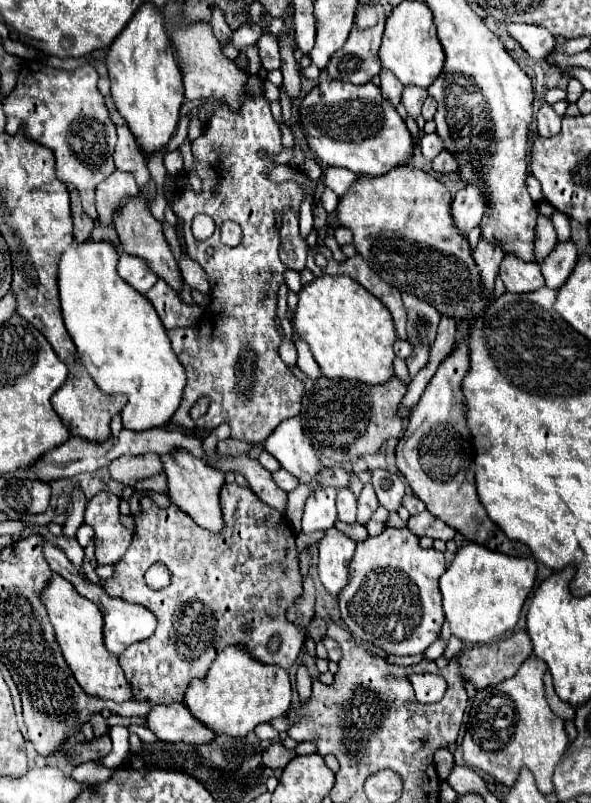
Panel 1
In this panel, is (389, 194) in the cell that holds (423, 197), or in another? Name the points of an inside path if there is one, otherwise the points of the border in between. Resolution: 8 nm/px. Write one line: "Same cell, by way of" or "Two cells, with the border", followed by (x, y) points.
Same cell, by way of (421, 195)

